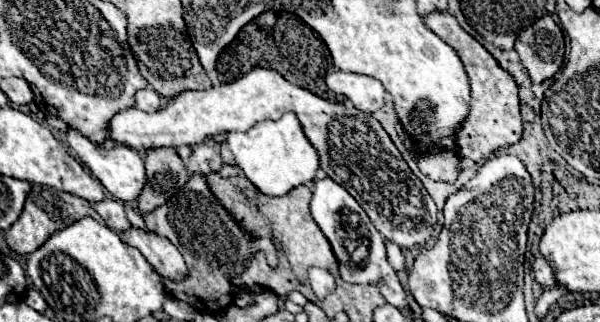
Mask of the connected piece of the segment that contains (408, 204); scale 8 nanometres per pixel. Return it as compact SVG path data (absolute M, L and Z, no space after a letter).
M253 68L253 72L243 74L241 78L237 78L231 84L213 86L211 90L181 92L159 112L149 114L149 112L141 112L137 108L123 110L111 120L111 136L109 138L115 140L115 142L121 142L121 144L127 144L135 150L159 148L159 146L179 148L183 144L195 146L205 138L221 136L221 134L227 134L231 130L247 132L253 124L257 124L261 120L279 120L285 112L293 112L299 118L299 124L301 124L307 140L319 152L321 168L327 172L327 176L331 176L333 180L339 180L339 184L343 184L343 188L347 188L347 192L351 192L351 196L355 196L355 200L359 200L359 204L363 206L363 210L367 212L367 216L371 218L375 228L379 228L379 232L389 242L393 242L393 244L397 244L405 250L427 246L427 242L435 234L435 226L437 226L437 220L439 220L437 218L437 206L435 206L433 198L429 196L429 192L425 190L425 186L421 184L421 180L411 172L411 168L403 160L401 152L391 142L389 134L379 124L379 120L375 120L371 114L365 114L365 112L353 108L353 106L349 110L343 104L327 102L327 100L315 96L309 90L293 86L291 82L287 82L275 70Z

